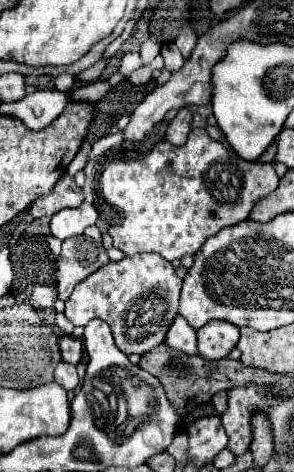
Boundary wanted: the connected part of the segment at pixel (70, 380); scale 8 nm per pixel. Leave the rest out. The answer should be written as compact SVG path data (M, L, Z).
M61 361L57 367L55 367L55 383L59 383L63 389L67 389L67 391L71 391L71 389L75 389L77 387L77 383L79 383L79 377L77 377L77 369L75 369L75 365L71 365L71 363L67 363L67 361Z

